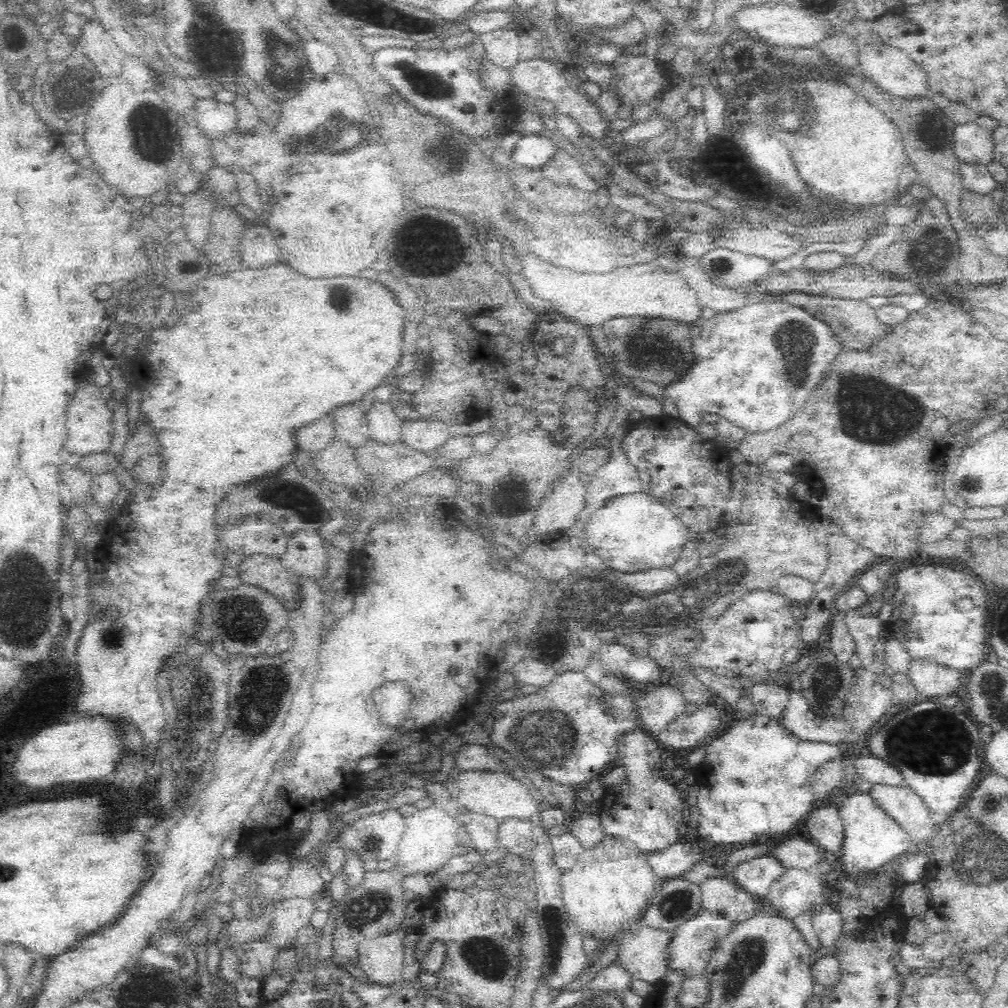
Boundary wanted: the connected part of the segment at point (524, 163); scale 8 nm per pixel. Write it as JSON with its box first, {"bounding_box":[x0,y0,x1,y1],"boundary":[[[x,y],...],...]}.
{"bounding_box":[511,134,559,169],"boundary":[[[524,134],[520,138],[522,140],[517,142],[511,152],[511,160],[518,162],[518,166],[522,168],[542,169],[558,154],[559,143],[543,137],[542,134]]]}

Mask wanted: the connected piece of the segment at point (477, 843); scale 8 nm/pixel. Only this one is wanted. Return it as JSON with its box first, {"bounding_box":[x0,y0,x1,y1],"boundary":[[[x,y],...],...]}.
{"bounding_box":[462,811,500,855],"boundary":[[[467,811],[464,814],[464,828],[462,834],[470,834],[467,840],[467,847],[478,850],[483,855],[491,851],[500,850],[498,842],[499,821],[484,814],[474,814]]]}

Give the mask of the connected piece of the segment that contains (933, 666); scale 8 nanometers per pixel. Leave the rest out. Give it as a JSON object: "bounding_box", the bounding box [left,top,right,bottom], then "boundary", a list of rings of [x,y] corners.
{"bounding_box":[907,658,964,696],"boundary":[[[912,658],[907,668],[908,678],[917,689],[919,696],[952,696],[960,686],[960,678],[964,675],[956,669],[946,665],[936,664],[934,661],[928,661],[920,658]]]}

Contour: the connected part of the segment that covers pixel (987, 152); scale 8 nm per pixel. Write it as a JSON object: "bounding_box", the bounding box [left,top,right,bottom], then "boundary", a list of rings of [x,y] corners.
{"bounding_box":[952,122,994,166],"boundary":[[[975,122],[956,125],[952,142],[953,153],[962,164],[988,166],[994,159],[993,132]]]}

